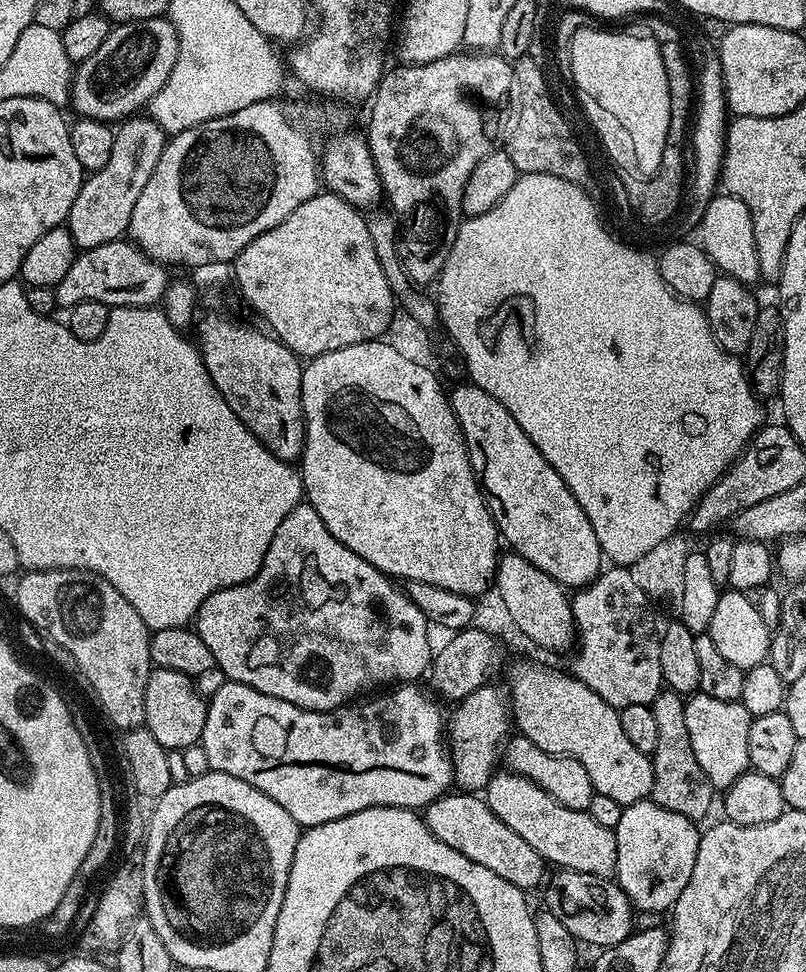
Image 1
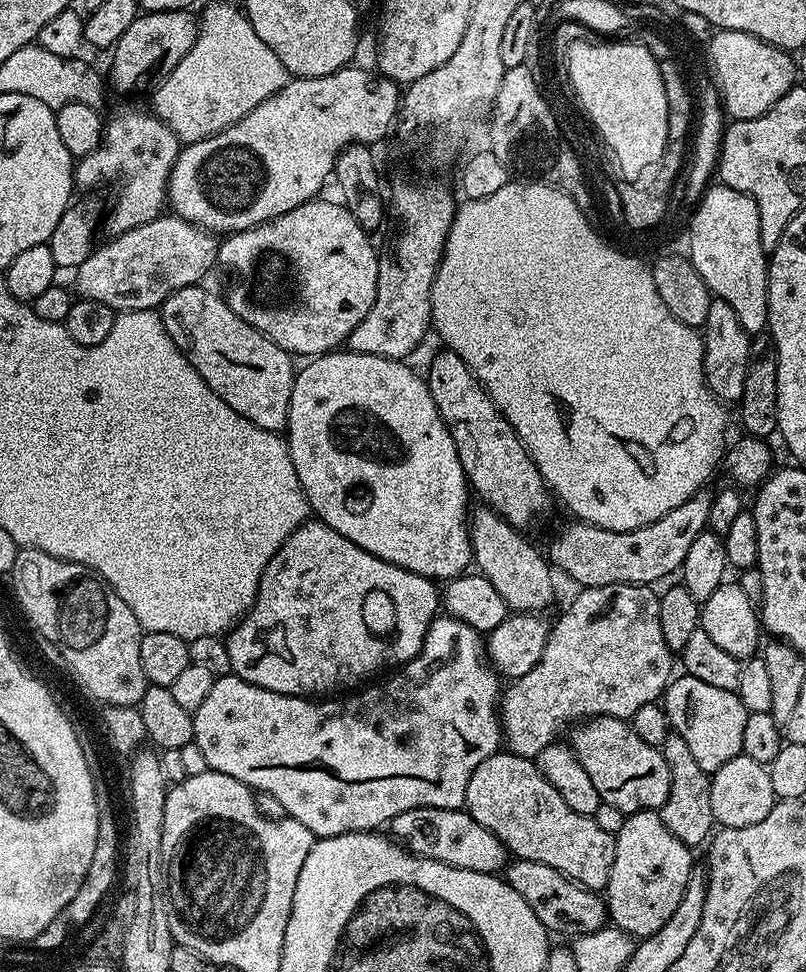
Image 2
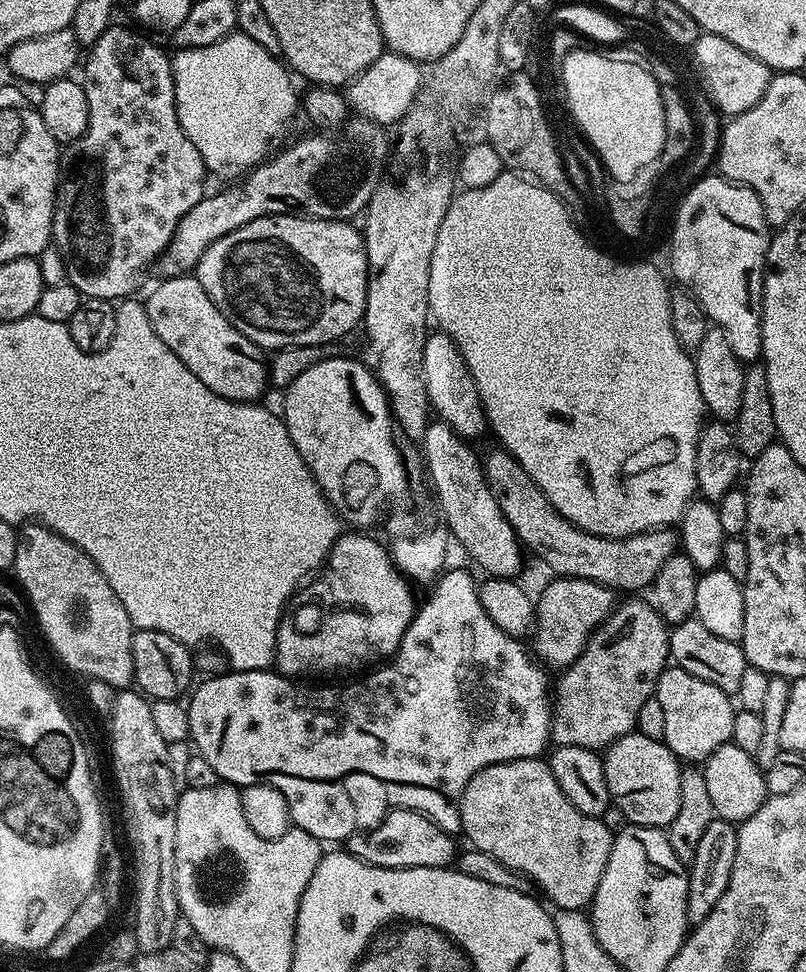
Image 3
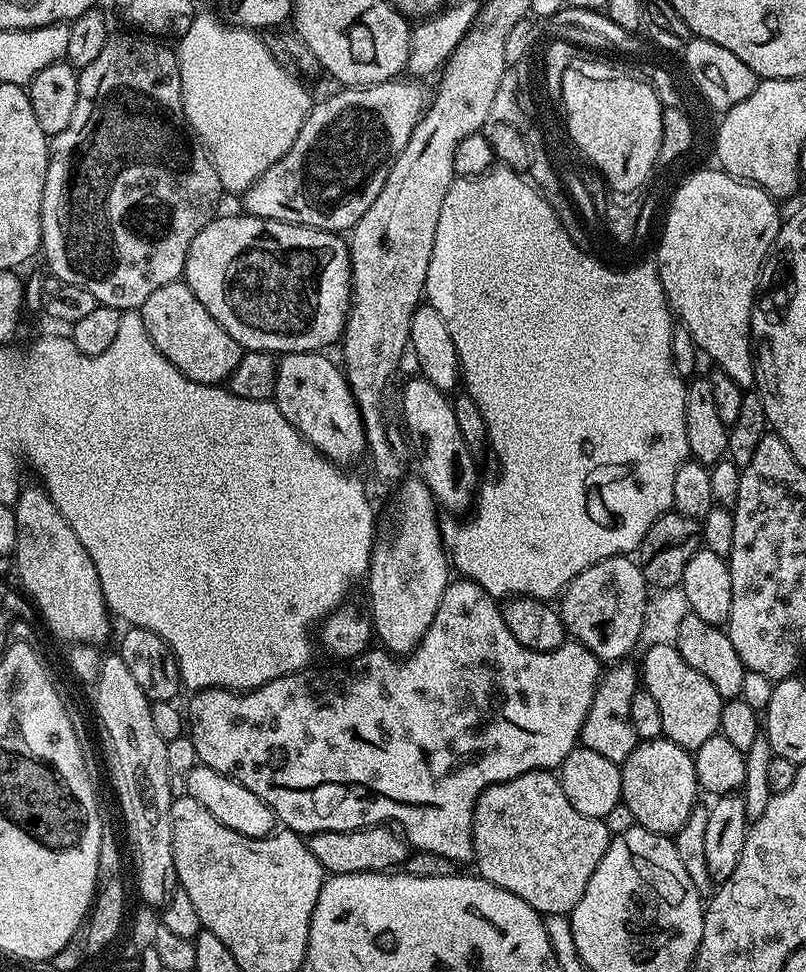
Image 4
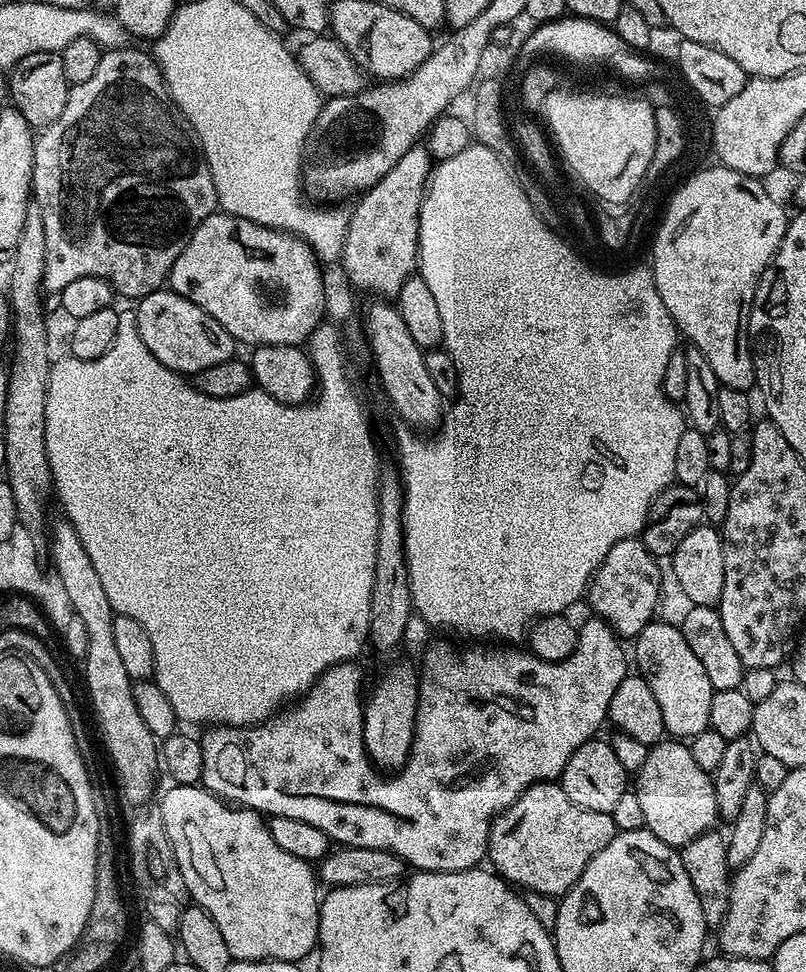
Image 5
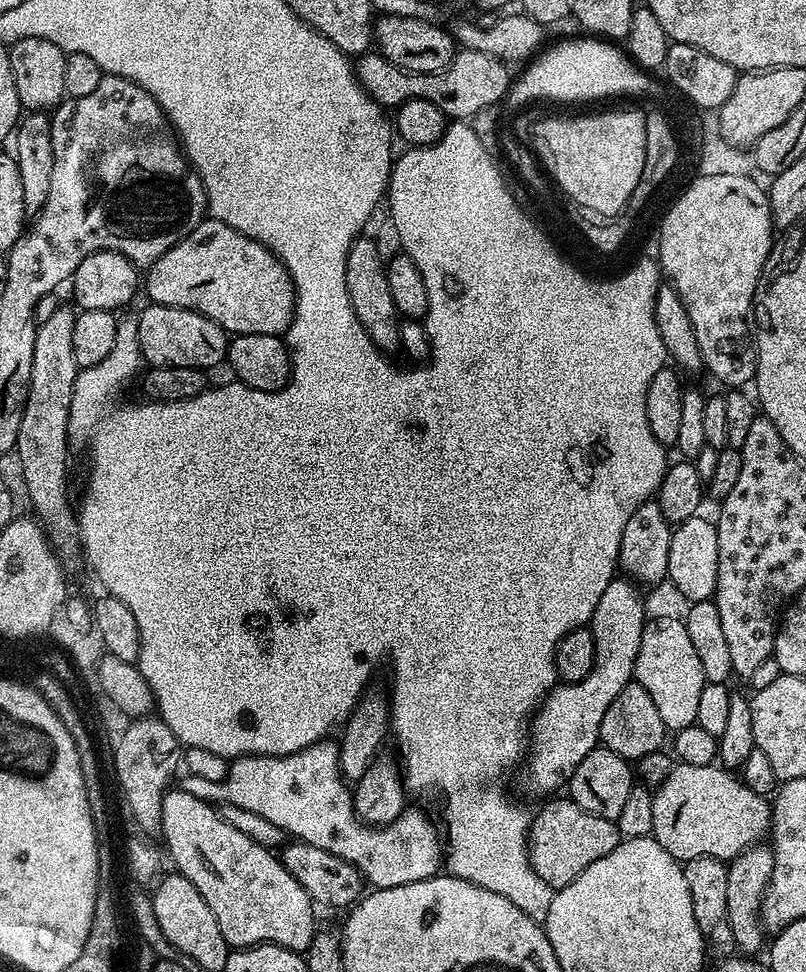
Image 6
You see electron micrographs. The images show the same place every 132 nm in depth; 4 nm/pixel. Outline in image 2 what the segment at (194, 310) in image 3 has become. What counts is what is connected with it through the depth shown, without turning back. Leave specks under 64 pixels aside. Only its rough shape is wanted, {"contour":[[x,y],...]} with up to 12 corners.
{"contour":[[205,286],[158,311],[206,386],[288,427],[293,357]]}

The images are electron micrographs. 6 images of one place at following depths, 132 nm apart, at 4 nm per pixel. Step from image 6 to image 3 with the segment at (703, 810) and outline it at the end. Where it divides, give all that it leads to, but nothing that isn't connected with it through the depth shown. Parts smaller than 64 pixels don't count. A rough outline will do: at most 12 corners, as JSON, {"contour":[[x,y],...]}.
{"contour":[[635,730],[602,756],[629,824],[667,829],[681,761]]}

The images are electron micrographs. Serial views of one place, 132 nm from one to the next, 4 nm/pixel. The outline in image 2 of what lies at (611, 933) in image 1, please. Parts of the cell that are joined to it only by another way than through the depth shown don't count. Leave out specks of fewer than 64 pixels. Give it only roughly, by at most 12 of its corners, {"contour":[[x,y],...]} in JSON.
{"contour":[[513,859],[508,884],[549,933],[590,934],[605,897],[542,862]]}

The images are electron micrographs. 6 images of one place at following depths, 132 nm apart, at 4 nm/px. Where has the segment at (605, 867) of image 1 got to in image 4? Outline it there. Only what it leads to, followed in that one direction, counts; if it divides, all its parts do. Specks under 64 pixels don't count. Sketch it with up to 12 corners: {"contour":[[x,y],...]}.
{"contour":[[552,770],[490,786],[475,871],[568,916],[610,837]]}

